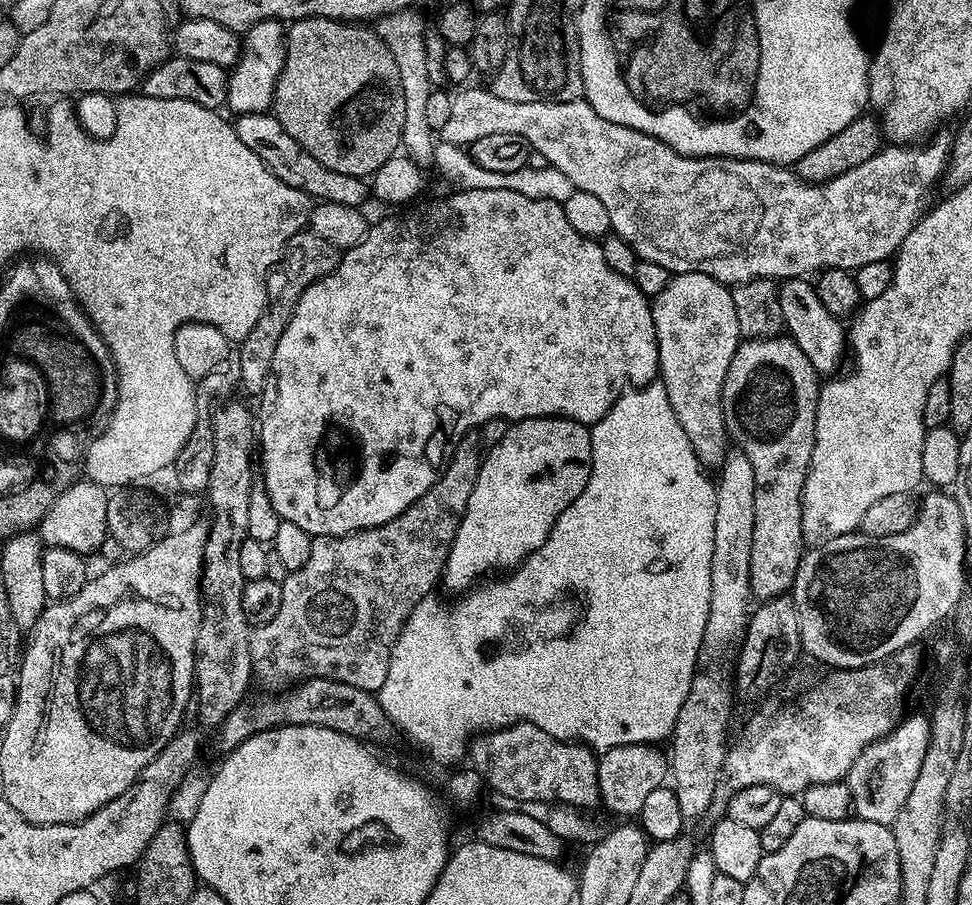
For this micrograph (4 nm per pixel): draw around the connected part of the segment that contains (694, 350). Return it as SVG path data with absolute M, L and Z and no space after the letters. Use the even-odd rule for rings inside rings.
M677 272L654 297L651 306L660 359L659 379L670 398L670 404L674 406L678 422L682 422L682 430L686 430L686 438L690 438L690 446L694 446L694 454L698 454L698 462L705 469L719 469L730 451L730 437L722 410L722 386L726 382L726 370L730 370L730 362L742 342L732 288L710 278L710 274Z

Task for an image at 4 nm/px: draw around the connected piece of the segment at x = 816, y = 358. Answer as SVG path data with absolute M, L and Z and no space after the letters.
M792 277L783 281L779 285L779 290L782 318L787 335L796 341L802 354L810 358L817 374L835 373L839 369L836 367L846 360L846 328L842 320L826 310L819 300L815 285L803 277Z

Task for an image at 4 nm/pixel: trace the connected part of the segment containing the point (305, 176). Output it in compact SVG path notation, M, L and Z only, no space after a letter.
M271 111L259 112L258 114L246 114L245 116L236 116L234 127L238 138L242 138L243 144L258 158L262 158L264 165L271 170L286 186L294 186L302 190L307 196L312 197L313 201L326 204L337 204L338 206L350 206L351 208L360 208L363 200L370 196L370 184L365 177L355 176L354 174L338 174L338 170L330 170L318 162L318 158L311 156L278 122L278 118Z

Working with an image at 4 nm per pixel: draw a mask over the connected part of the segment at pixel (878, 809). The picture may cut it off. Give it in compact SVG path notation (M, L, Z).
M910 716L901 719L881 740L867 744L862 754L854 758L854 766L850 766L846 783L852 799L852 812L859 819L891 826L906 798L910 798L918 770L922 770L922 758L926 758L926 746L930 746L929 717Z

